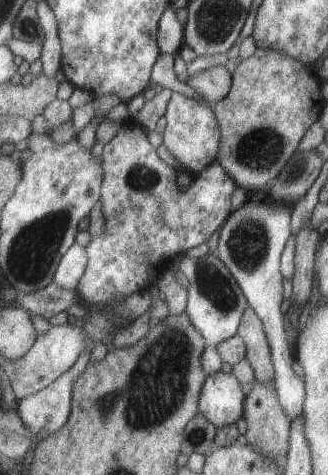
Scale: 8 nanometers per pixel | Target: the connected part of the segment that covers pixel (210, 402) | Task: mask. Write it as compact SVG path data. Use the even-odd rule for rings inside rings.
M220 370L206 376L198 401L201 412L215 427L225 427L244 417L246 396L232 372Z

